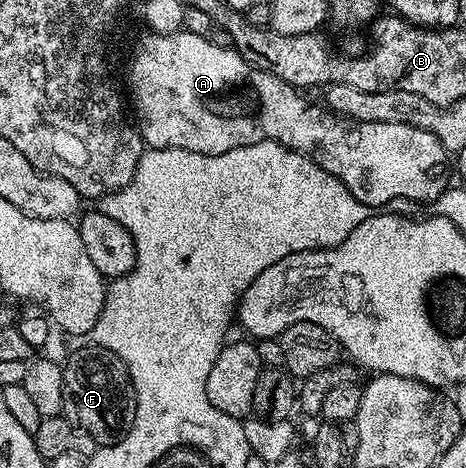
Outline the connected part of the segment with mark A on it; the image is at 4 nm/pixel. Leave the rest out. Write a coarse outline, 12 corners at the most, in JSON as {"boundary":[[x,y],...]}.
{"boundary":[[144,34],[148,148],[277,140],[370,210],[431,202],[450,156],[409,124],[307,104],[234,47]]}

